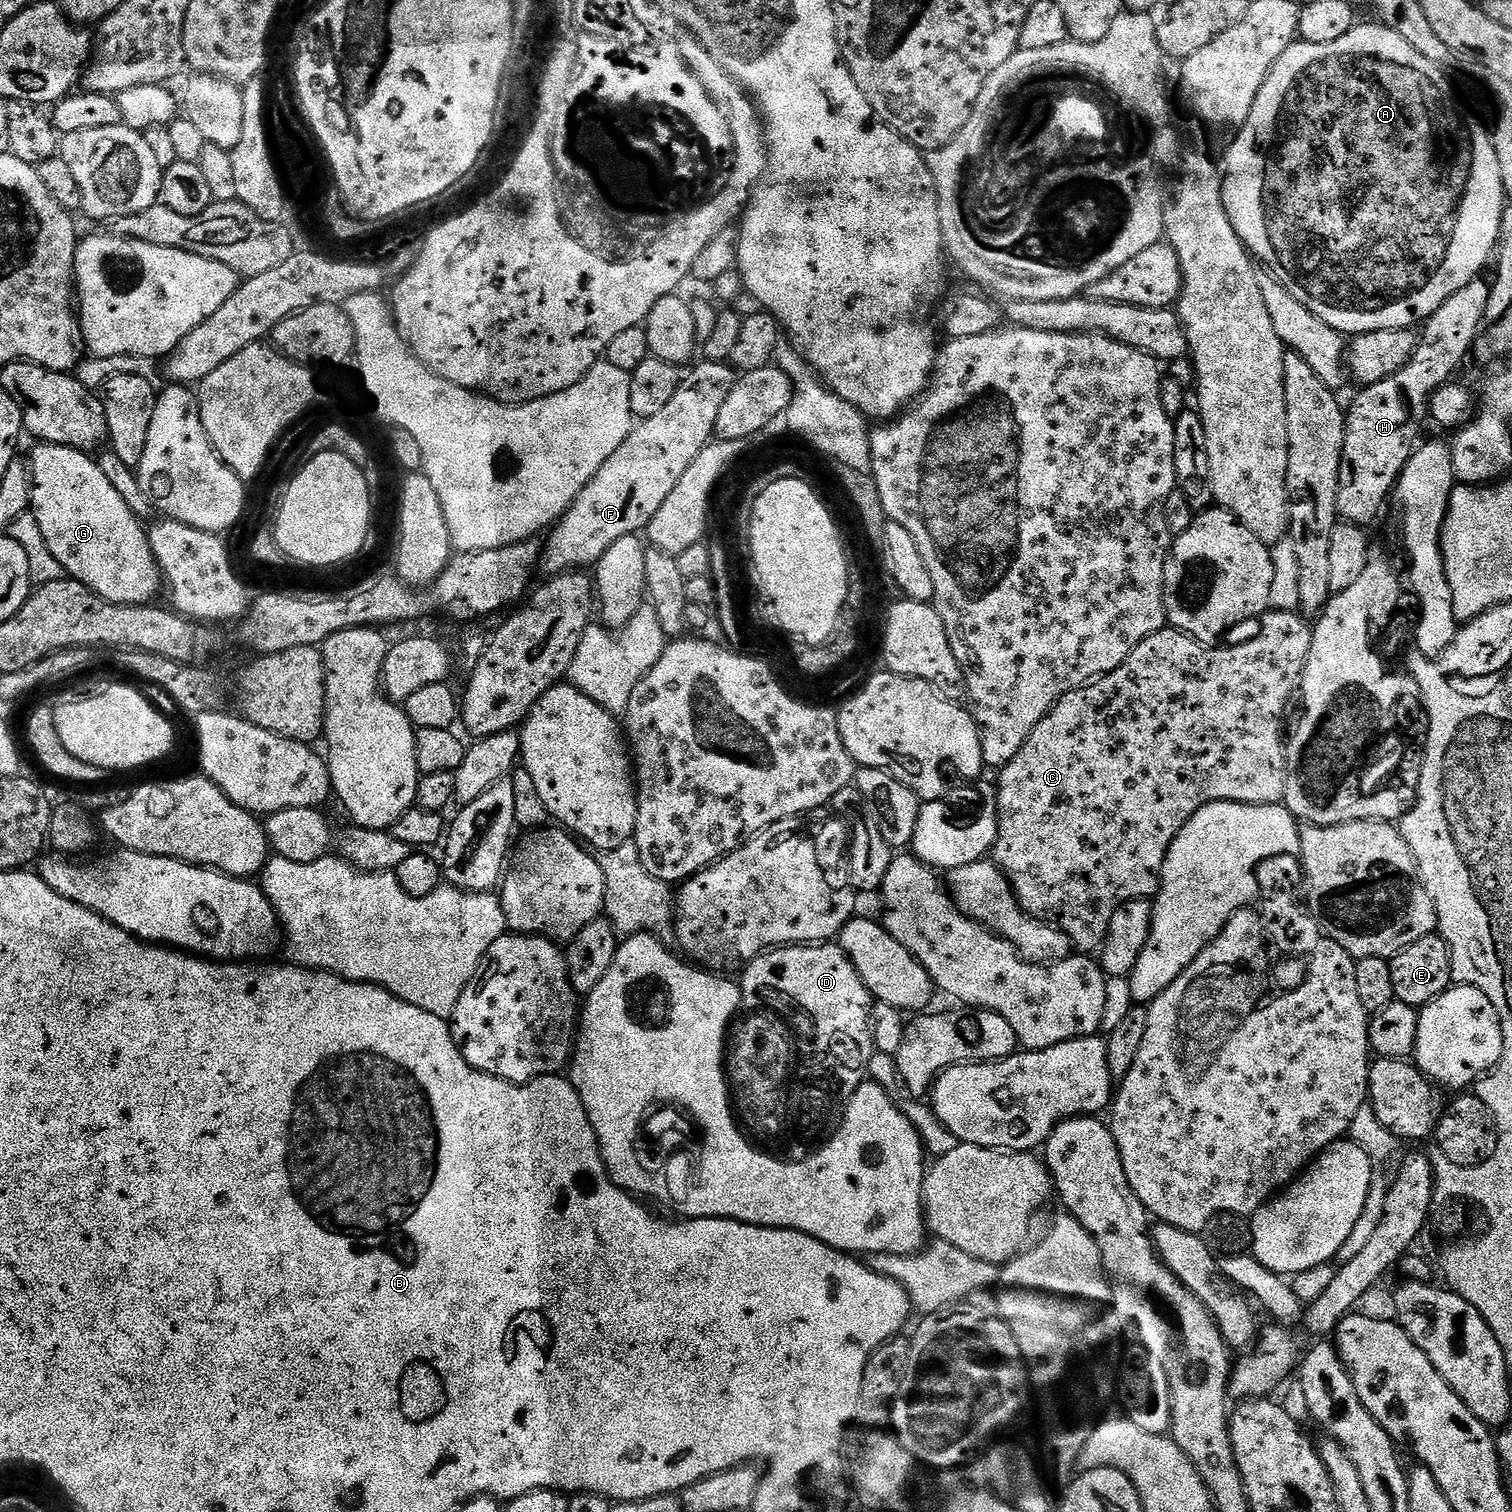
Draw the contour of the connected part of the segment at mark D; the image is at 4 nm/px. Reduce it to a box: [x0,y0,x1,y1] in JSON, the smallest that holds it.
[738,943,874,1096]

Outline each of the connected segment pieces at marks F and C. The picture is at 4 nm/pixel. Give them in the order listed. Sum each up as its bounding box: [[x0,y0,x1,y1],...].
[[539,362,737,578],[990,610,1313,954]]

